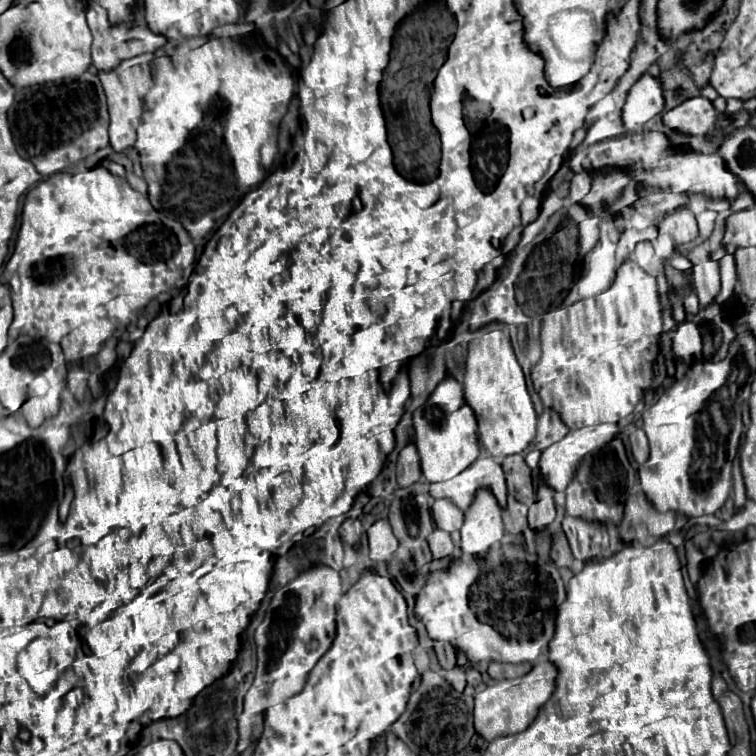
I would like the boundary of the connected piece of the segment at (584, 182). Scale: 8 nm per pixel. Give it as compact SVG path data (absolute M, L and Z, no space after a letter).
M585 174L573 176L573 180L571 180L571 194L569 194L571 200L579 202L589 192L589 186L591 186L591 178L587 178Z

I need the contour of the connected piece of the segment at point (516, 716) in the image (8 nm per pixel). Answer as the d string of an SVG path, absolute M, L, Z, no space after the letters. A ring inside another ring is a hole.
M537 662L533 670L515 680L499 680L487 686L483 692L475 694L475 732L485 740L495 740L499 736L511 736L523 732L535 718L539 708L549 700L551 692L555 690L555 676L557 668L549 662Z

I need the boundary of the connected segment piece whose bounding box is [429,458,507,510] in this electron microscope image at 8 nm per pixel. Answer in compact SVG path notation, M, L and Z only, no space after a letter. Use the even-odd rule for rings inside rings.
M477 458L469 468L465 468L457 478L429 484L429 494L433 498L447 498L461 510L467 510L477 488L491 488L499 504L505 508L507 486L501 464L495 458Z

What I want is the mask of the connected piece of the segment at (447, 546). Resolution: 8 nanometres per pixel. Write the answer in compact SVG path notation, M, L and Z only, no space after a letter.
M435 528L433 534L429 536L429 546L431 546L431 552L433 552L433 558L443 558L443 556L449 556L453 552L453 540L451 540L451 534L441 530L441 528Z

